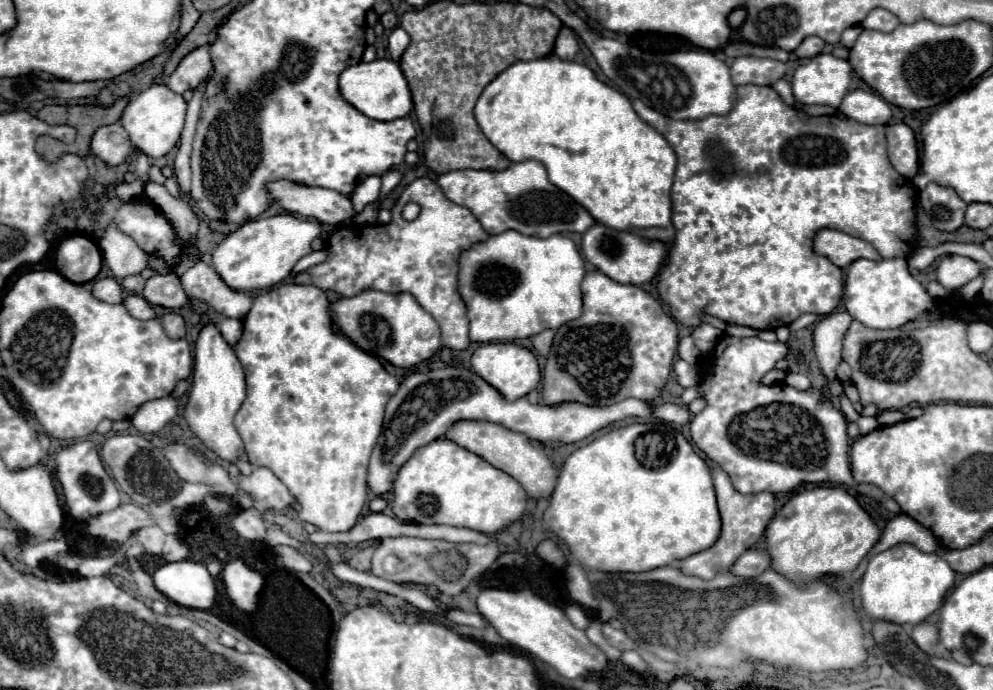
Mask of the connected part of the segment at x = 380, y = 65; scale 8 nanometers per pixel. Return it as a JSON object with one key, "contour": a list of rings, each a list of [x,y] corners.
{"contour":[[[376,59],[372,63],[358,63],[340,73],[340,93],[342,97],[364,113],[370,119],[378,121],[392,121],[410,115],[412,111],[412,97],[406,83],[406,77],[400,65],[392,59]]]}

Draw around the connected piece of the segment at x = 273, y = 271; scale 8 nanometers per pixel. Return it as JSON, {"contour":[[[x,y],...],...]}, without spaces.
{"contour":[[[274,215],[268,219],[248,221],[230,233],[212,253],[212,263],[220,279],[234,291],[260,291],[282,283],[292,267],[312,251],[310,243],[320,235],[318,221],[300,221],[292,215]]]}

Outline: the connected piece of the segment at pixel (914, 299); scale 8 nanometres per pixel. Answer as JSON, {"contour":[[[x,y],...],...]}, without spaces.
{"contour":[[[894,257],[884,261],[854,261],[846,275],[844,307],[852,319],[864,323],[870,329],[898,329],[908,321],[914,321],[922,313],[934,311],[936,303],[926,289],[910,275],[906,259]]]}

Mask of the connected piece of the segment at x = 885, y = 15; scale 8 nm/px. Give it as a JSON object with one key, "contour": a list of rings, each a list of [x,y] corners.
{"contour":[[[874,9],[862,21],[864,29],[876,29],[876,31],[884,31],[884,33],[890,33],[892,29],[896,29],[896,25],[900,25],[898,17],[892,15],[892,13],[888,13],[886,9]]]}

